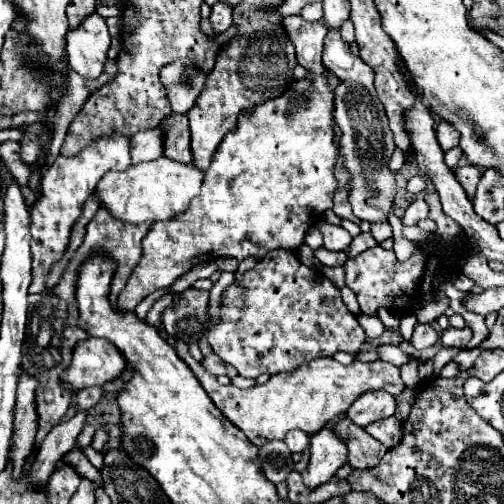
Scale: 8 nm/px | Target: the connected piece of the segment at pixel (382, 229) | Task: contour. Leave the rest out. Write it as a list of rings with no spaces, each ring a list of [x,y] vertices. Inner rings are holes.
[[[372,223],[370,233],[374,235],[374,239],[376,239],[378,243],[382,243],[384,239],[388,239],[388,237],[392,235],[392,229],[390,229],[388,223]]]

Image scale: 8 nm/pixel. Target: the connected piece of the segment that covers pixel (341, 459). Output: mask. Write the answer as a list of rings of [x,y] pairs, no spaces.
[[[322,429],[310,437],[310,451],[310,463],[302,471],[302,481],[312,491],[334,477],[334,473],[346,463],[348,449],[332,429]]]

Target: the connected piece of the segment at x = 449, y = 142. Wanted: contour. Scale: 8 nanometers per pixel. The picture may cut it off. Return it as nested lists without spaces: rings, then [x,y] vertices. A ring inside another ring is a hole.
[[[440,121],[440,123],[438,123],[438,129],[436,129],[436,139],[438,139],[438,145],[440,145],[444,151],[448,151],[448,149],[452,149],[452,147],[458,145],[460,133],[458,133],[452,125]]]

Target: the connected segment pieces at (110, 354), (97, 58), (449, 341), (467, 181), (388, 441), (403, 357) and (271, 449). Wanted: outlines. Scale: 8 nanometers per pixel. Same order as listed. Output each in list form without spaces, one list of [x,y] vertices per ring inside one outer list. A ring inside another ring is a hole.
[[[84,339],[76,345],[72,363],[62,373],[62,381],[70,385],[70,389],[80,391],[86,387],[104,385],[120,377],[126,367],[126,359],[120,355],[116,347],[106,339]]]
[[[98,13],[84,17],[84,21],[66,35],[70,67],[90,79],[96,79],[102,73],[108,47],[110,33],[106,21]]]
[[[450,327],[450,329],[444,331],[444,335],[440,337],[440,341],[442,341],[442,347],[466,349],[470,337],[472,337],[472,331],[470,331],[468,327],[464,327],[464,329],[454,329],[454,327]]]
[[[466,165],[466,167],[458,167],[454,171],[458,183],[464,187],[464,191],[468,193],[468,199],[474,199],[474,193],[476,193],[476,185],[480,181],[480,171],[474,167],[474,165]]]
[[[388,417],[388,419],[376,421],[376,423],[368,425],[366,431],[376,441],[380,441],[386,449],[394,449],[402,441],[402,421],[398,421],[396,417]]]
[[[380,345],[380,347],[378,347],[378,357],[380,357],[382,361],[388,361],[388,363],[396,365],[396,367],[406,365],[410,359],[416,359],[416,357],[404,353],[400,347],[394,347],[394,345]]]
[[[270,441],[260,447],[258,459],[262,463],[262,473],[268,481],[272,481],[274,485],[286,481],[288,473],[294,469],[294,461],[290,455],[292,453],[284,441]]]

